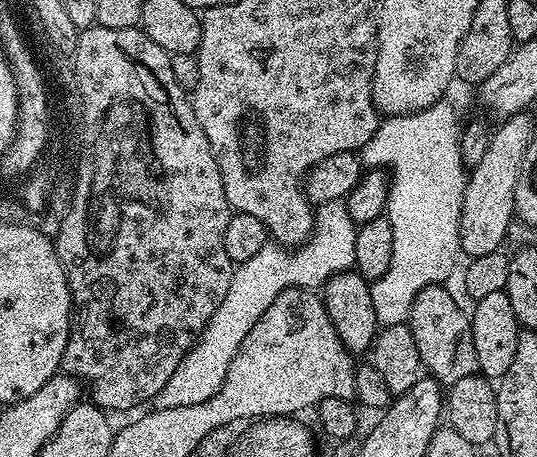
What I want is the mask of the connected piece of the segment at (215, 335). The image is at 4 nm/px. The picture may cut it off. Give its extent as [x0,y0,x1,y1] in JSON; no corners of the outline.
[157,202,358,408]

